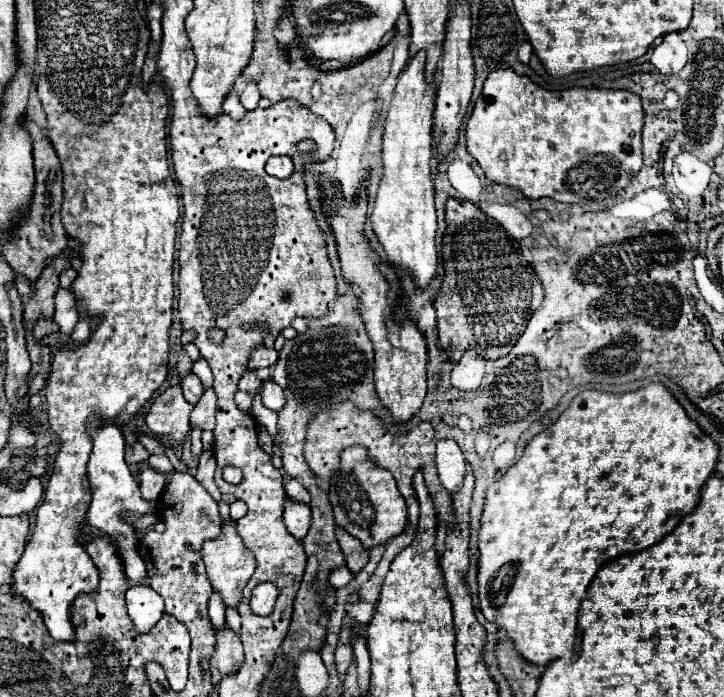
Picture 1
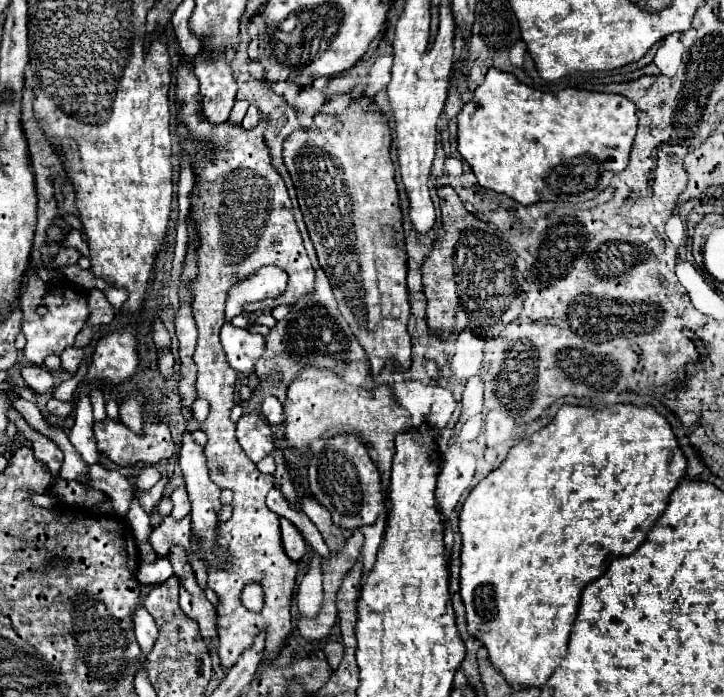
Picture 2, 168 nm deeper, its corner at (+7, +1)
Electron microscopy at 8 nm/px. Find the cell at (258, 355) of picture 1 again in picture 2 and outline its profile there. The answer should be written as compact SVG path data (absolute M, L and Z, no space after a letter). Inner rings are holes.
M228 322L228 324L222 326L220 338L222 338L222 346L224 346L224 352L226 352L228 364L236 372L250 376L248 386L254 394L254 386L258 384L258 380L254 376L254 364L256 364L256 358L260 358L262 352L264 352L264 336L252 334L246 328L234 328Z

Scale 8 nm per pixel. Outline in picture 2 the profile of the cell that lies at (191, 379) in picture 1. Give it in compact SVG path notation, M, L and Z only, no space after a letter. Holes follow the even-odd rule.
M158 350L158 370L164 378L170 378L176 372L174 364L176 362L174 362L174 356L170 350Z

